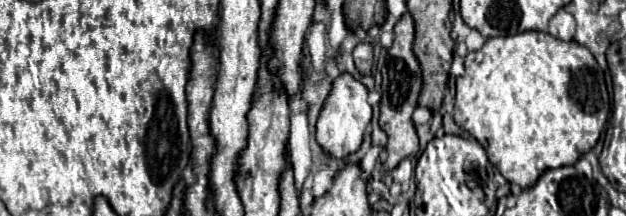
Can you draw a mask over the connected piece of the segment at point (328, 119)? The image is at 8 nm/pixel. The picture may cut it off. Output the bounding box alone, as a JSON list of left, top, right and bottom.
[316,73,372,159]

